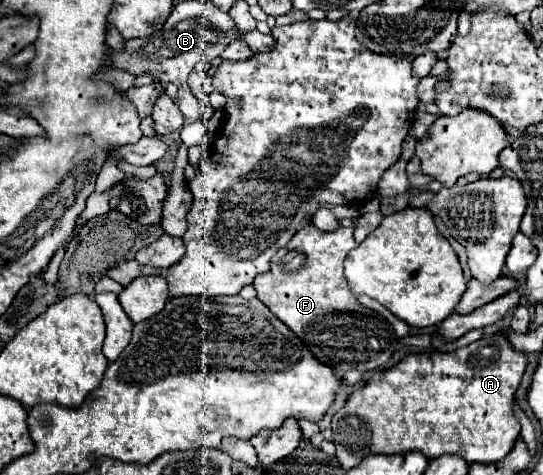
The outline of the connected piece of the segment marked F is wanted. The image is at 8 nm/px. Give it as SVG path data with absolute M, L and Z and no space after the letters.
M307 225L303 227L297 235L293 235L293 239L281 247L275 257L271 259L271 269L265 275L257 275L253 285L257 289L257 297L289 327L297 333L297 337L313 351L313 355L331 365L331 367L339 367L339 365L351 365L353 369L359 371L369 371L369 369L377 369L383 367L393 351L395 351L395 343L397 343L397 335L393 331L393 327L375 311L363 307L357 297L349 291L345 273L343 273L343 261L347 257L347 253L355 247L355 239L353 239L353 229L351 227L339 227L335 231L319 231L315 225Z

